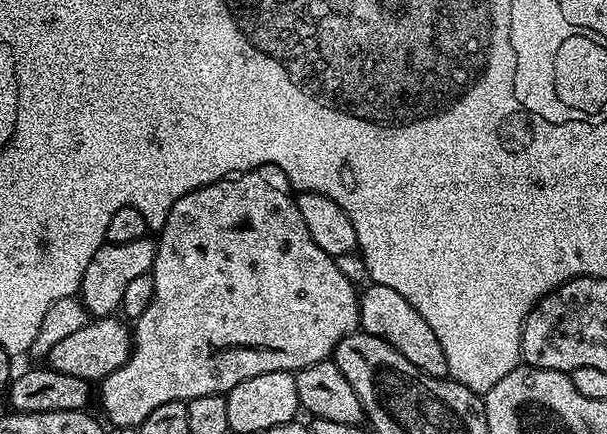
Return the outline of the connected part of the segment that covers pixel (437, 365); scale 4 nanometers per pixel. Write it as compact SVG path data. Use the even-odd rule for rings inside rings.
M370 283L368 287L366 292L360 293L357 302L361 319L360 331L375 338L383 338L383 342L395 346L395 350L399 350L399 354L403 354L407 362L415 362L419 370L432 376L448 377L447 354L443 354L443 346L439 346L439 338L435 338L435 333L419 315L419 310L415 310L415 306L407 302L407 298L401 297L397 291L390 290L388 286Z

